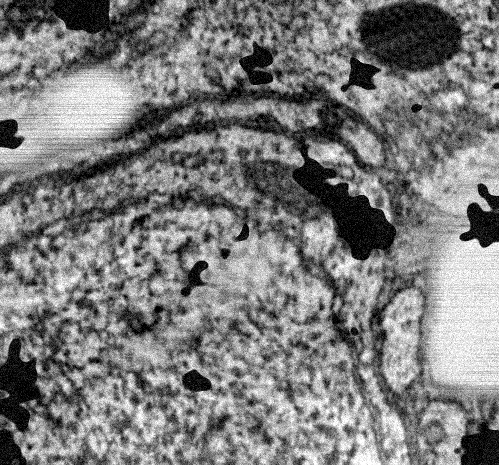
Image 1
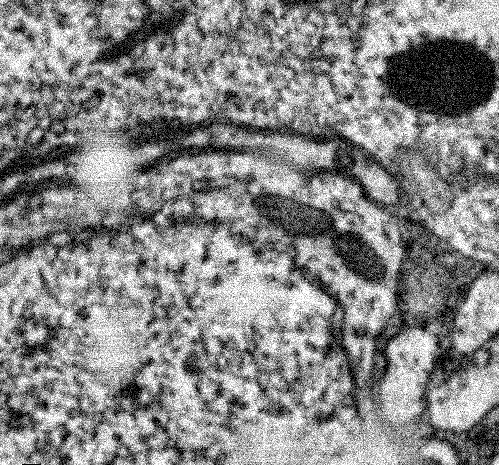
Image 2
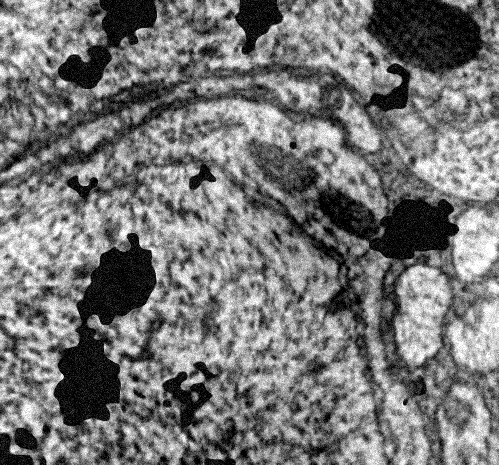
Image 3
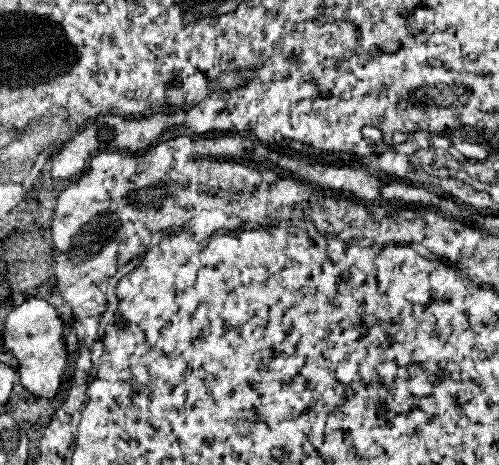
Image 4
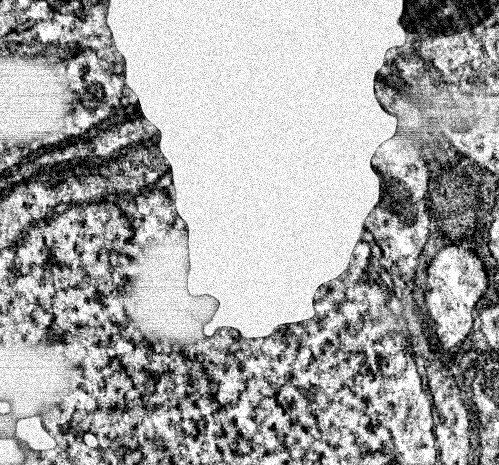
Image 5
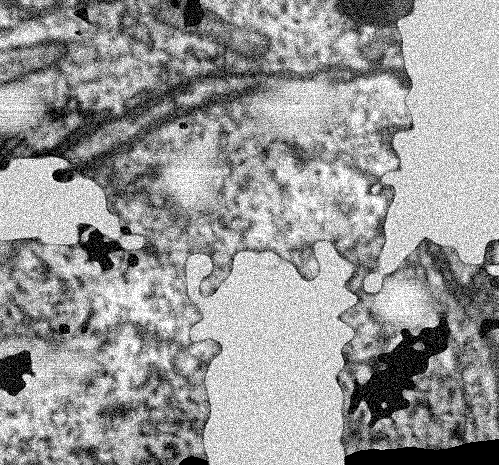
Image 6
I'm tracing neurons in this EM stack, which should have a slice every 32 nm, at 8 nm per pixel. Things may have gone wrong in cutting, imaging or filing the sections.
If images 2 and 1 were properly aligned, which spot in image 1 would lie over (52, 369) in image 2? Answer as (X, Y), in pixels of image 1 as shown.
(76, 371)

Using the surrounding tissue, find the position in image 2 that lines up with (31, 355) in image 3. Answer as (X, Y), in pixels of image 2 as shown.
(29, 388)

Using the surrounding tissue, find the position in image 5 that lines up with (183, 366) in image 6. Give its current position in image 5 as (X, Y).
(152, 398)

